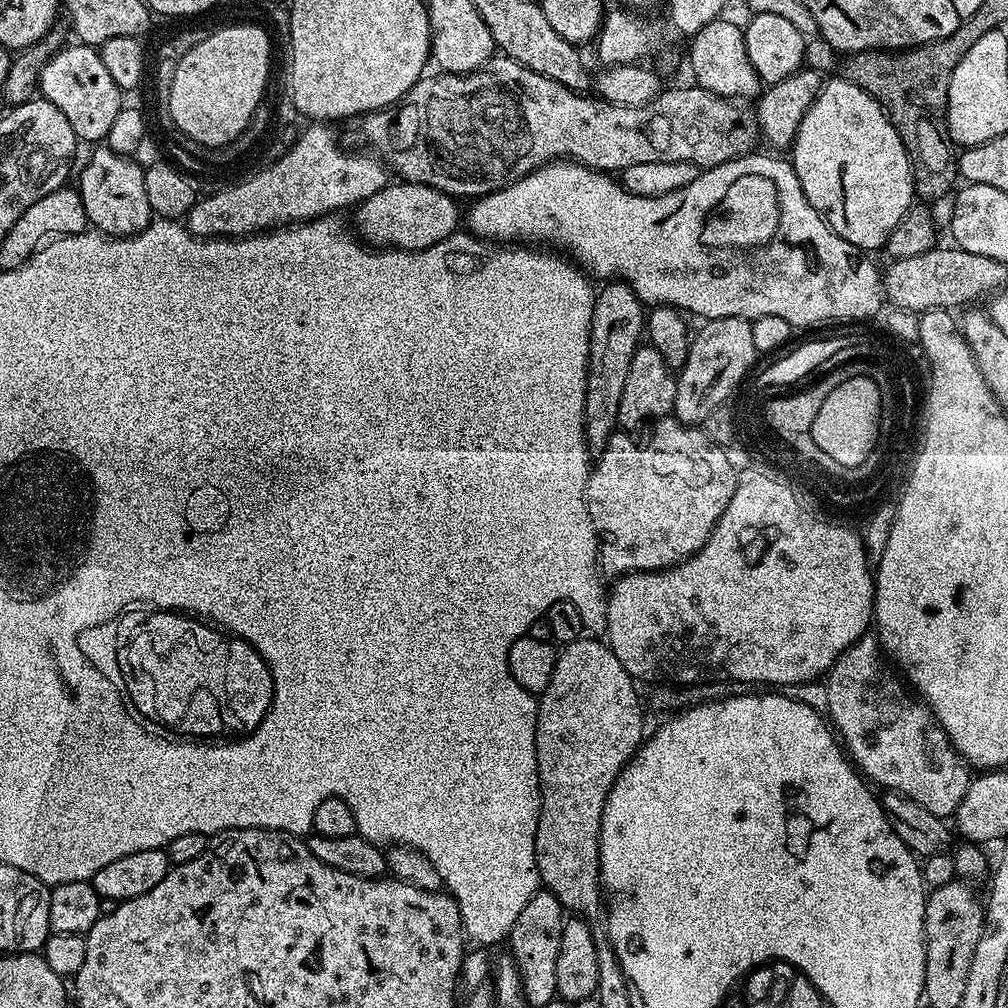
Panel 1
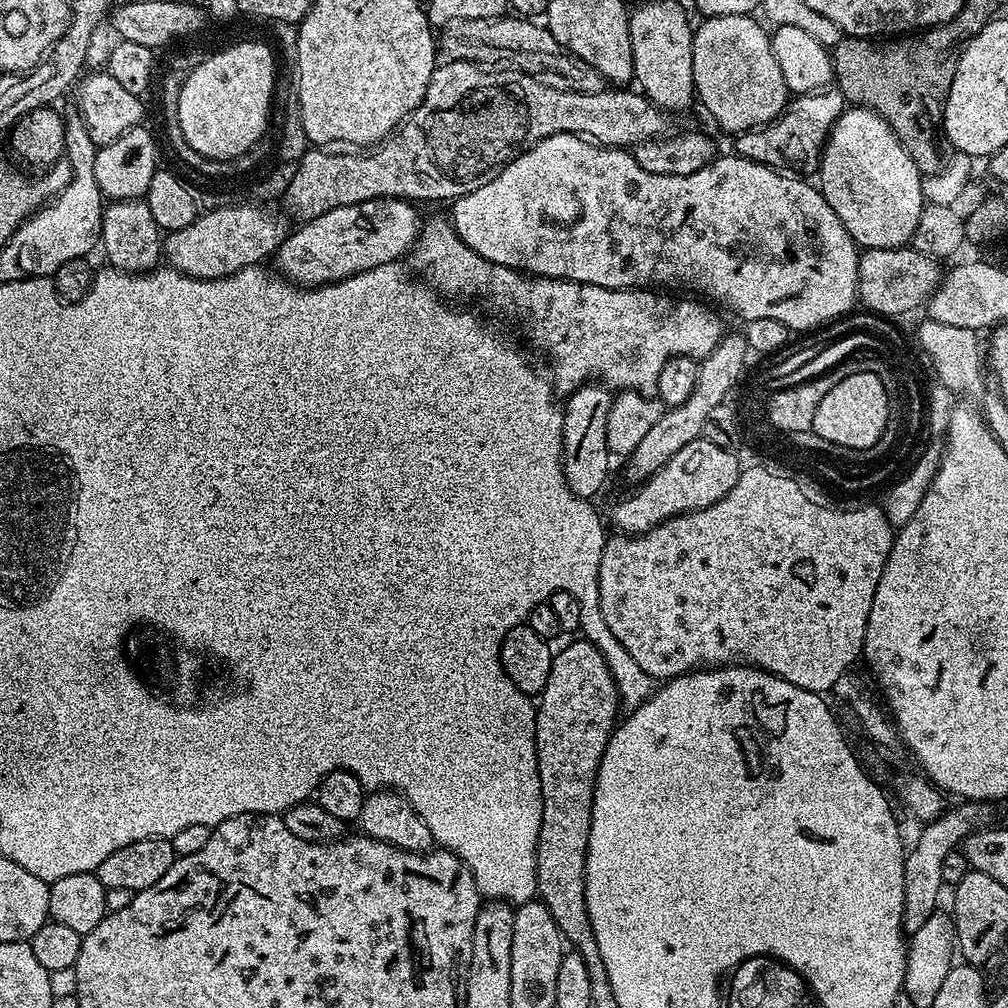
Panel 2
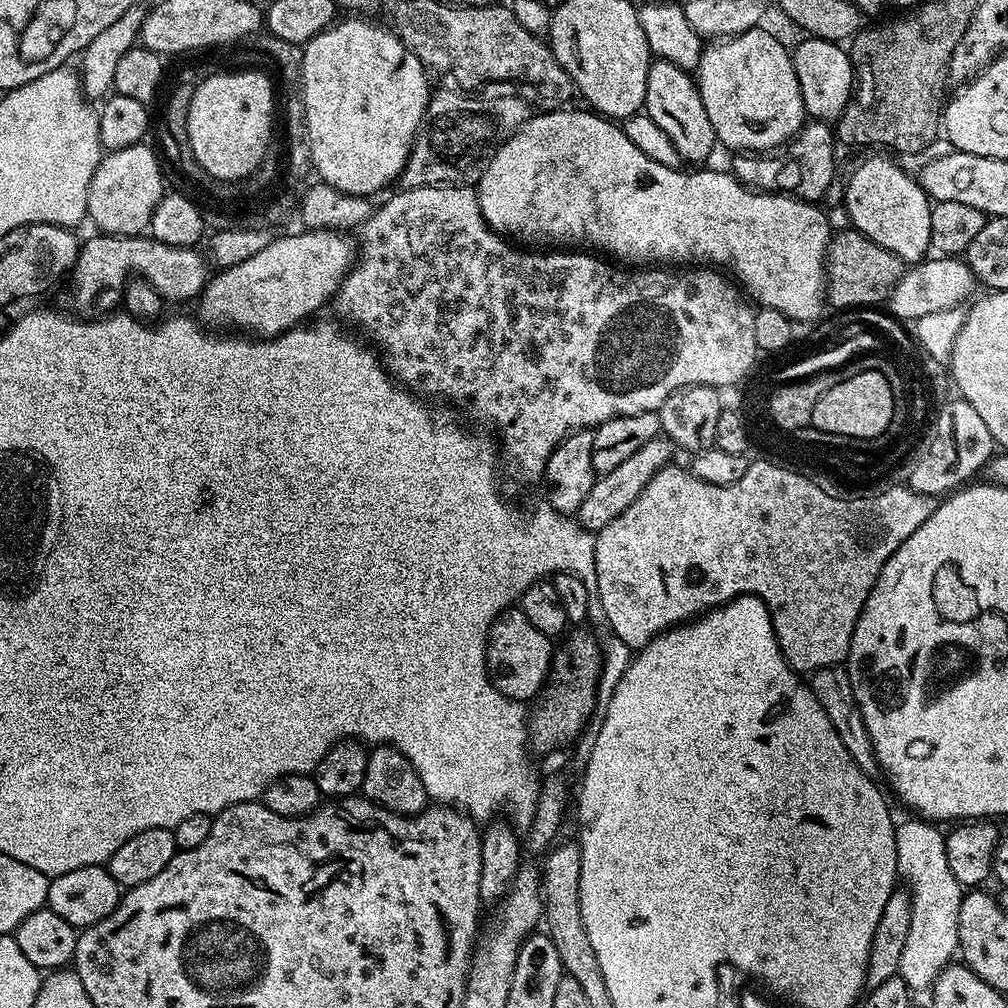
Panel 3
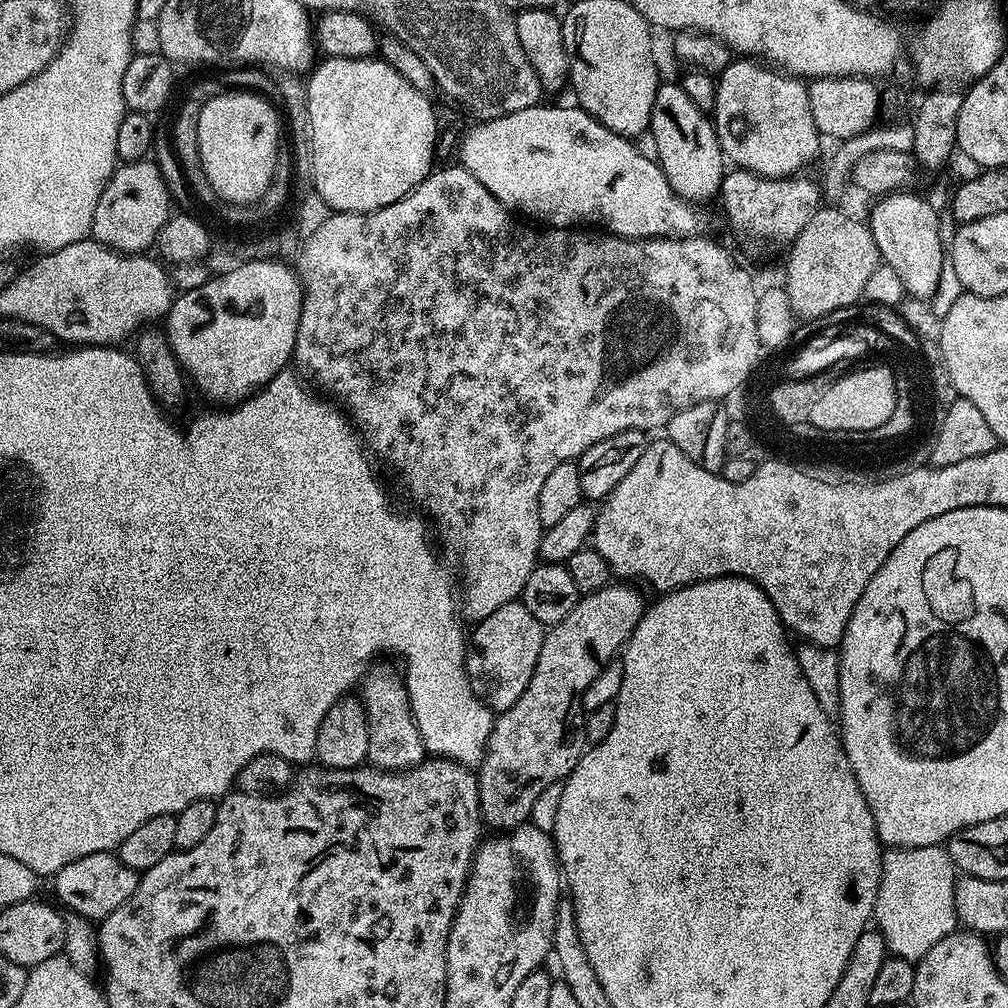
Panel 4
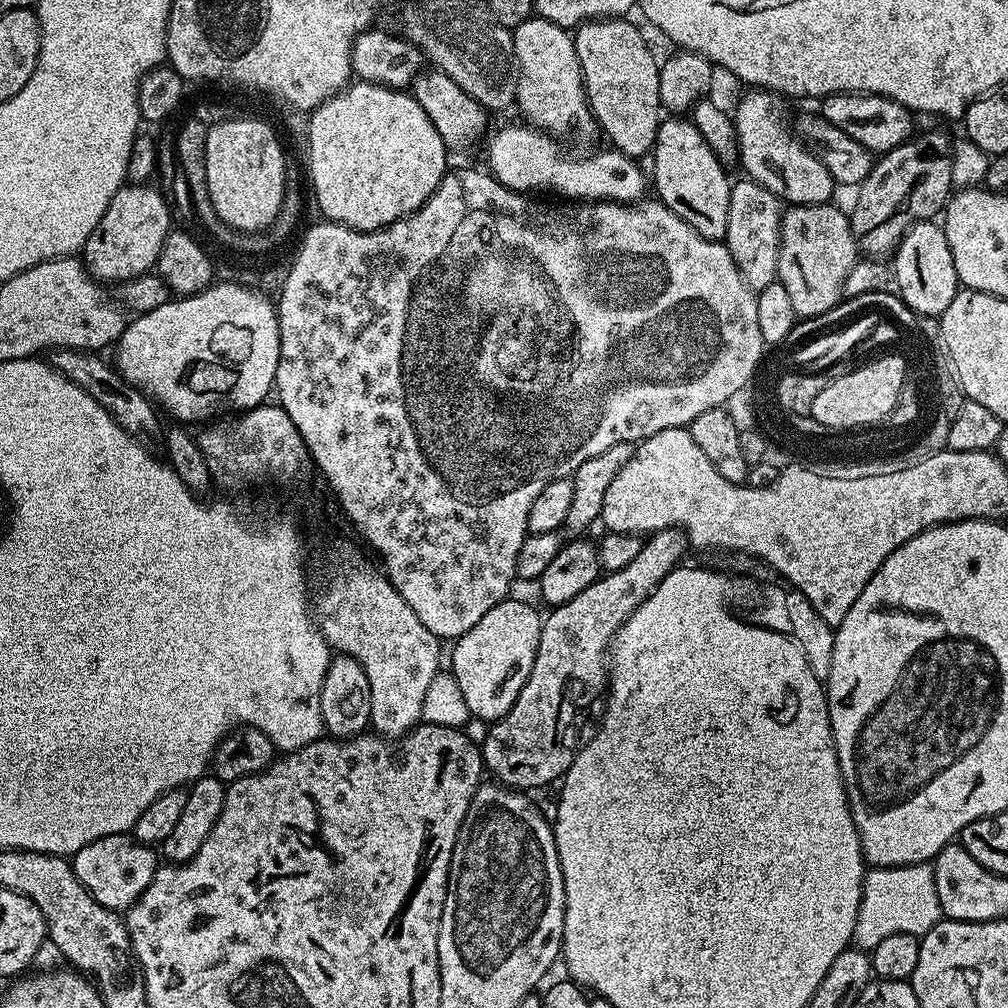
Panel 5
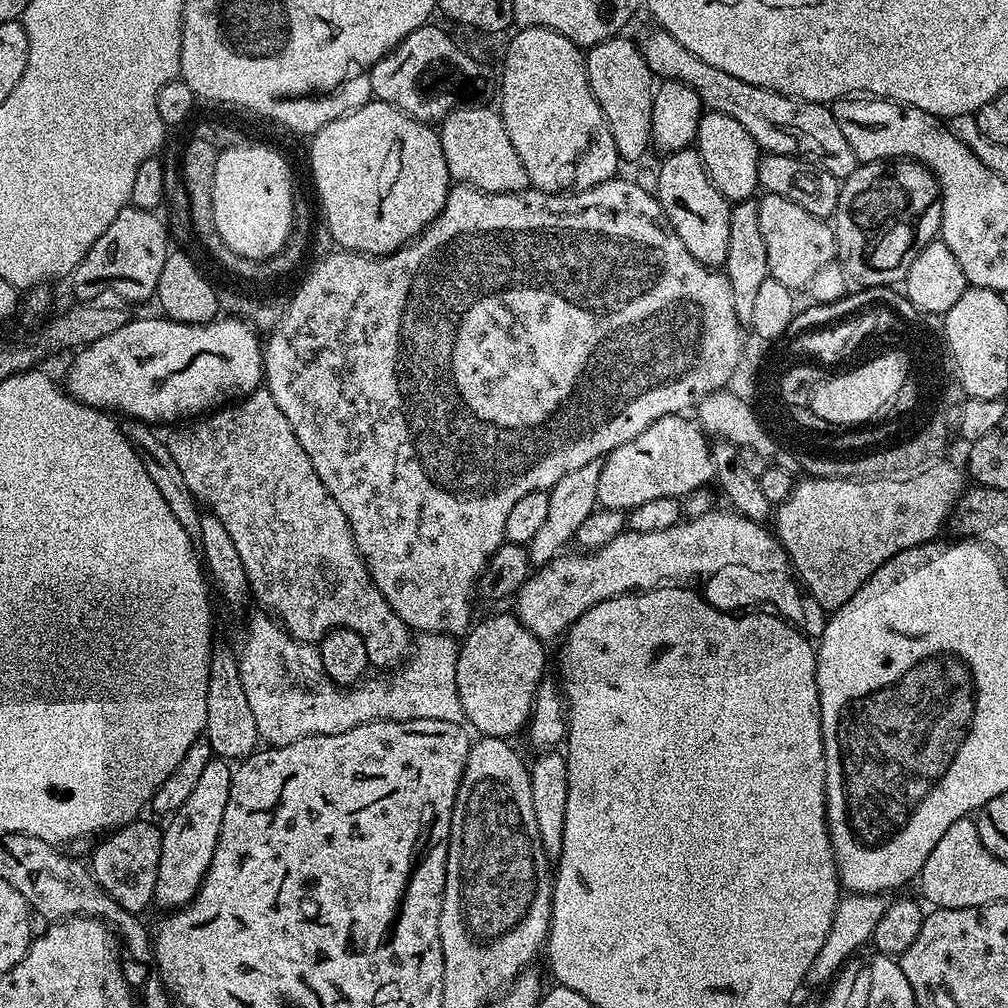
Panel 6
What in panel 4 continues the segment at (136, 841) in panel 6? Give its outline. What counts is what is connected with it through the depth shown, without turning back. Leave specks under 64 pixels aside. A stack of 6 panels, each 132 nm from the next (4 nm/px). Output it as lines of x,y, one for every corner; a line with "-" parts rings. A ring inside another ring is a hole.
116,852
86,854
86,858
78,858
78,862
62,866
62,870
58,870
54,877
56,896
61,900
59,903
65,909
72,908
68,910
75,915
93,922
99,922
114,910
118,910
118,906
122,906
122,902
126,902
130,894
134,894
139,881
138,873
122,863

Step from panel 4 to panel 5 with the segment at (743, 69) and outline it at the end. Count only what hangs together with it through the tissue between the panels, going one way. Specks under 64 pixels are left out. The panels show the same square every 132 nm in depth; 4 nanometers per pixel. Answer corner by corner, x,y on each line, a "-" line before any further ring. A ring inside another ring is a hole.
748,90
744,97
736,104
734,119
736,121
736,141
740,151
739,167
744,167
747,179
755,180
757,184
766,186
781,201
789,205
798,204
827,204
833,199
832,191
838,188
832,179
830,170
822,166
822,162
808,149
796,135
795,131
784,121
784,112
780,109
781,101
767,90

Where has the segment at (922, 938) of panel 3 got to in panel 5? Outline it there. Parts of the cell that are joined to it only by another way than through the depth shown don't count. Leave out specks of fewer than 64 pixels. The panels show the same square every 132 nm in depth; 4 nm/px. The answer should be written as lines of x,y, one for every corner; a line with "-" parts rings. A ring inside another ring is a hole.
931,863
894,866
893,868
869,867
864,873
862,902
852,935
855,947
874,949
892,934
924,936
942,919
938,902
938,886
934,886

